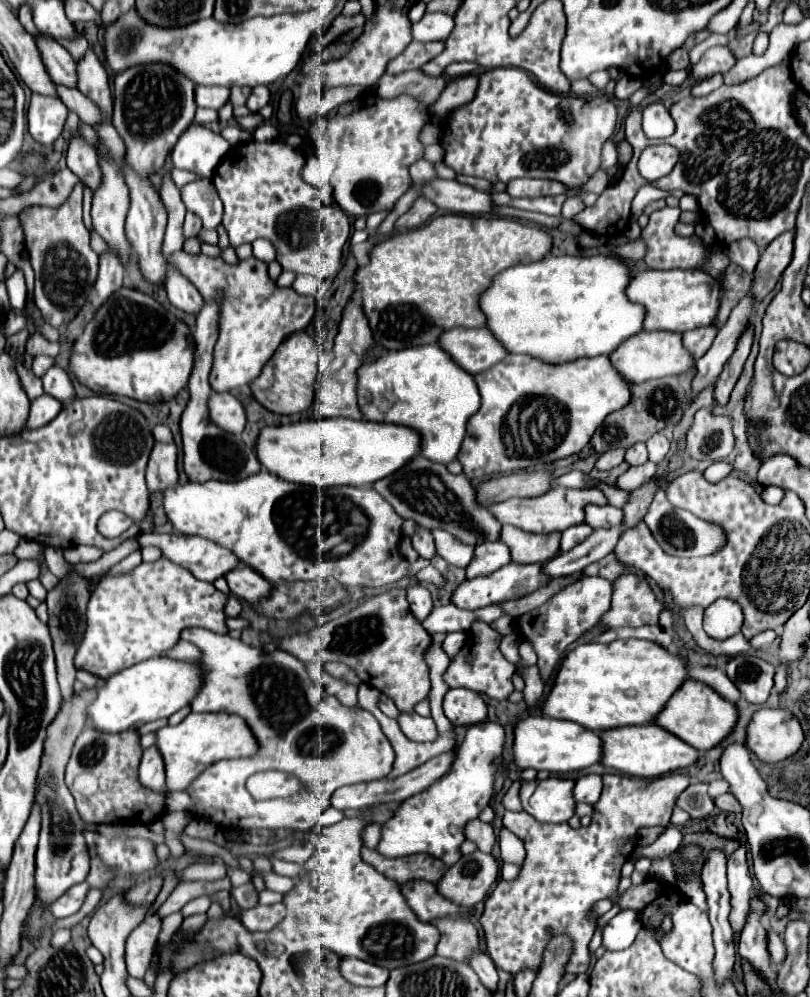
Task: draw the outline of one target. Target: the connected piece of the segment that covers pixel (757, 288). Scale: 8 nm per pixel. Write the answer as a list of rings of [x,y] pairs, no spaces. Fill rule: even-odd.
[[[784,232],[776,242],[768,244],[762,254],[760,262],[754,270],[754,282],[752,282],[752,298],[754,302],[762,302],[766,294],[774,290],[778,280],[782,278],[782,272],[792,260],[792,244],[794,244],[794,232]]]

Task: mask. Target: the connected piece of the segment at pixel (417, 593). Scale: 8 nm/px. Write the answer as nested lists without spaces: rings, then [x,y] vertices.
[[[416,582],[416,584],[406,588],[406,594],[408,594],[408,602],[410,602],[412,614],[422,622],[430,614],[430,610],[432,610],[430,592],[424,590],[424,586],[420,582]]]

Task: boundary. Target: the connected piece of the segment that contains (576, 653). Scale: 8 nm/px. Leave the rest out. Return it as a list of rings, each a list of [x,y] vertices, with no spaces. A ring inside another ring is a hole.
[[[616,640],[610,644],[580,644],[574,650],[570,650],[560,670],[554,678],[554,684],[550,688],[550,694],[546,696],[542,704],[542,714],[562,720],[578,722],[580,726],[600,732],[608,728],[618,726],[638,726],[638,724],[650,724],[656,714],[664,708],[668,698],[680,688],[680,684],[688,678],[686,674],[686,662],[680,656],[668,654],[660,644],[648,642],[648,640]]]

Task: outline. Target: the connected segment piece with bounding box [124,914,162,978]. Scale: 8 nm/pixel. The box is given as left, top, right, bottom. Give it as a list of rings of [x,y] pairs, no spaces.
[[[152,914],[128,936],[124,958],[126,958],[126,968],[128,968],[130,976],[144,978],[144,972],[148,970],[160,926],[162,926],[160,916]]]

